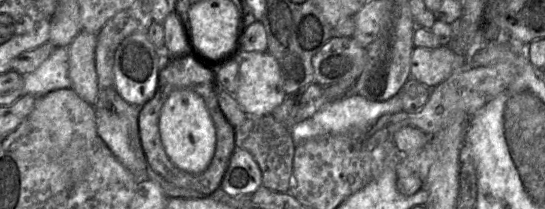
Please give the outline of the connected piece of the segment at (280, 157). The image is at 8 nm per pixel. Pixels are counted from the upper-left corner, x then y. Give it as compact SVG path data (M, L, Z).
M272 115L248 116L235 128L236 147L248 151L257 162L262 173L262 186L275 192L289 193L293 173L295 144L290 129L277 122Z

